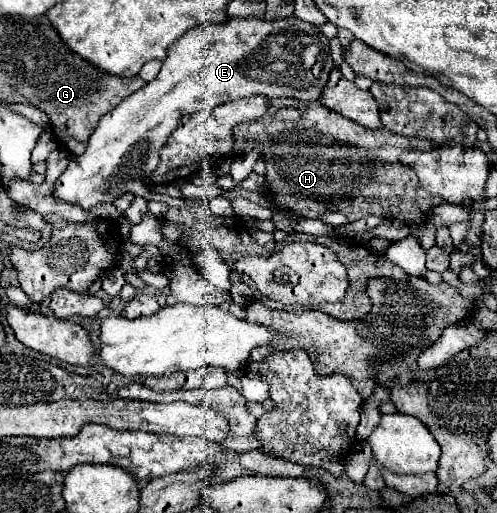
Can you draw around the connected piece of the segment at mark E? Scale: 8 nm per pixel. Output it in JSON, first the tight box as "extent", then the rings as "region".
{"extent":[53,16,333,210],"region":[[[295,16],[277,22],[267,22],[261,18],[229,18],[223,24],[207,24],[193,28],[169,46],[167,58],[163,60],[163,66],[153,82],[127,96],[117,108],[107,112],[99,120],[99,126],[91,134],[85,152],[81,156],[73,156],[67,170],[57,178],[53,196],[57,200],[77,204],[85,210],[91,210],[101,202],[115,202],[125,192],[131,192],[135,196],[149,196],[147,178],[157,168],[159,150],[165,146],[171,132],[179,126],[183,114],[193,114],[201,110],[209,112],[219,104],[255,94],[263,94],[269,98],[287,96],[303,102],[315,102],[319,100],[329,80],[331,68],[333,60],[329,40],[317,30],[317,26],[307,24]]]}

